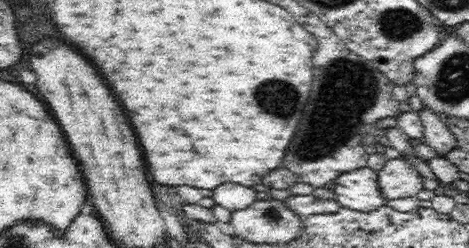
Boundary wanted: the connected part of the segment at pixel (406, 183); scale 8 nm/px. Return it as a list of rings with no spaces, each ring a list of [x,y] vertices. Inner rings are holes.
[[[403,156],[389,159],[378,171],[378,186],[388,200],[416,196],[422,191],[423,180],[416,167]]]

